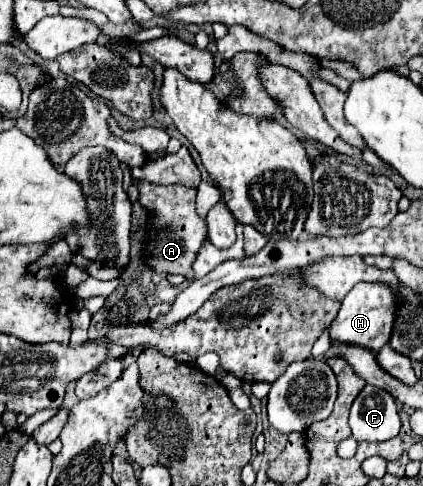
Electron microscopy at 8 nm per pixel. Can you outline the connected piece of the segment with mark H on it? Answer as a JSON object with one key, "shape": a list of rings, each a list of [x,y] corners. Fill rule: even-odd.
{"shape":[[[359,282],[341,302],[341,310],[333,324],[329,326],[331,340],[339,340],[345,344],[359,344],[373,352],[379,352],[391,340],[395,314],[401,306],[399,290],[383,284],[383,282]]]}

